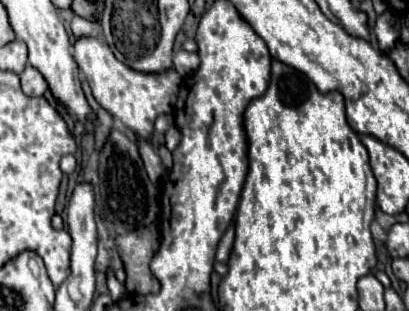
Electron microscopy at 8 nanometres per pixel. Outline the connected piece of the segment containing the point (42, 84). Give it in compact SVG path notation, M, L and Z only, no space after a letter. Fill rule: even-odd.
M30 64L26 66L26 70L20 74L20 80L22 80L22 90L28 94L28 96L42 96L48 88L44 76L32 68Z

